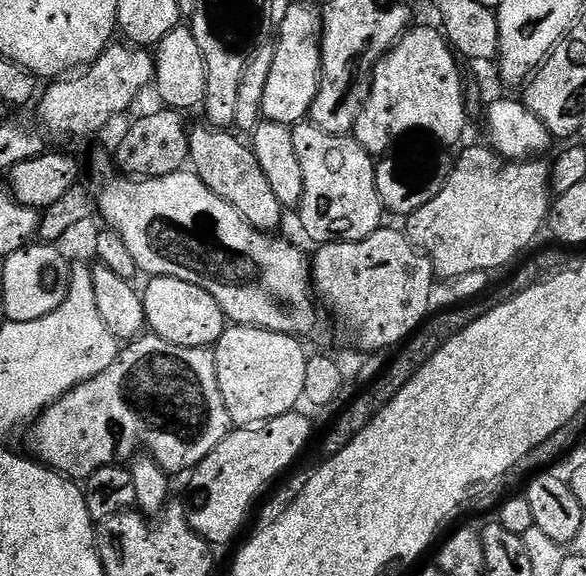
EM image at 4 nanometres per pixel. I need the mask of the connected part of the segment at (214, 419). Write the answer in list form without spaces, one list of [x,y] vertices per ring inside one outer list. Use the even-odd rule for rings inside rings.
[[[140,336],[120,349],[119,357],[105,372],[82,382],[47,407],[31,423],[27,442],[38,461],[72,480],[85,480],[106,466],[130,463],[140,452],[154,458],[168,475],[176,476],[182,470],[194,470],[232,429],[229,408],[225,408],[221,384],[217,384],[214,349],[185,348],[154,336]]]

